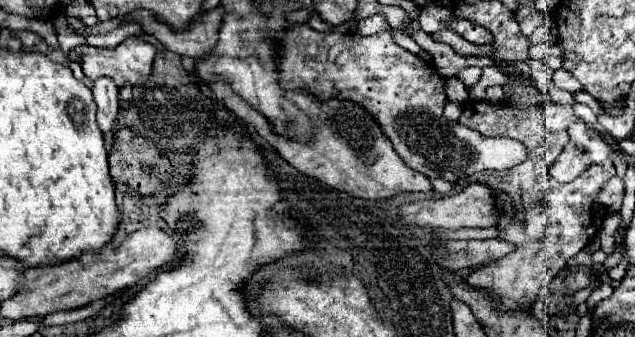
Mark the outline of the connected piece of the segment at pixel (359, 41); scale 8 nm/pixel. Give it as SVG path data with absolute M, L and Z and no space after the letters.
M307 24L291 26L279 50L279 76L285 90L305 92L317 100L341 98L363 106L381 126L401 160L425 174L459 182L481 170L509 170L527 156L523 144L511 138L487 138L463 126L449 124L443 116L445 84L435 66L401 48L391 32L375 36L321 34Z

